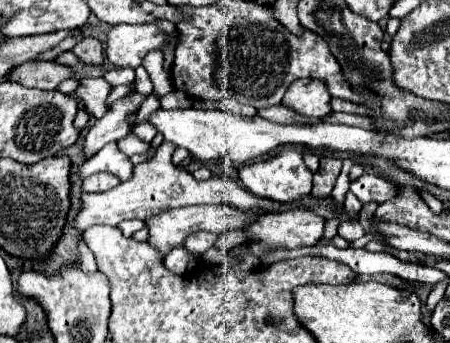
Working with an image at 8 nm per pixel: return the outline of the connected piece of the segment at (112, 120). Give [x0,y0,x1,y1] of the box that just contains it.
[84,91,146,157]

